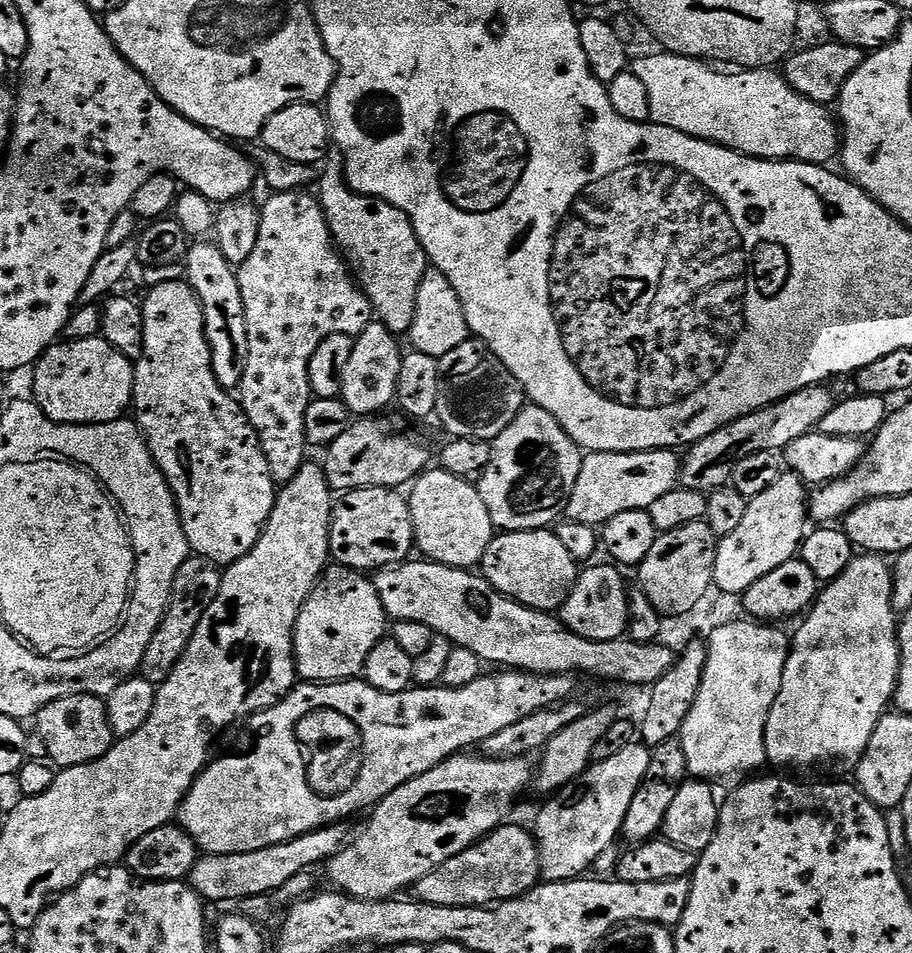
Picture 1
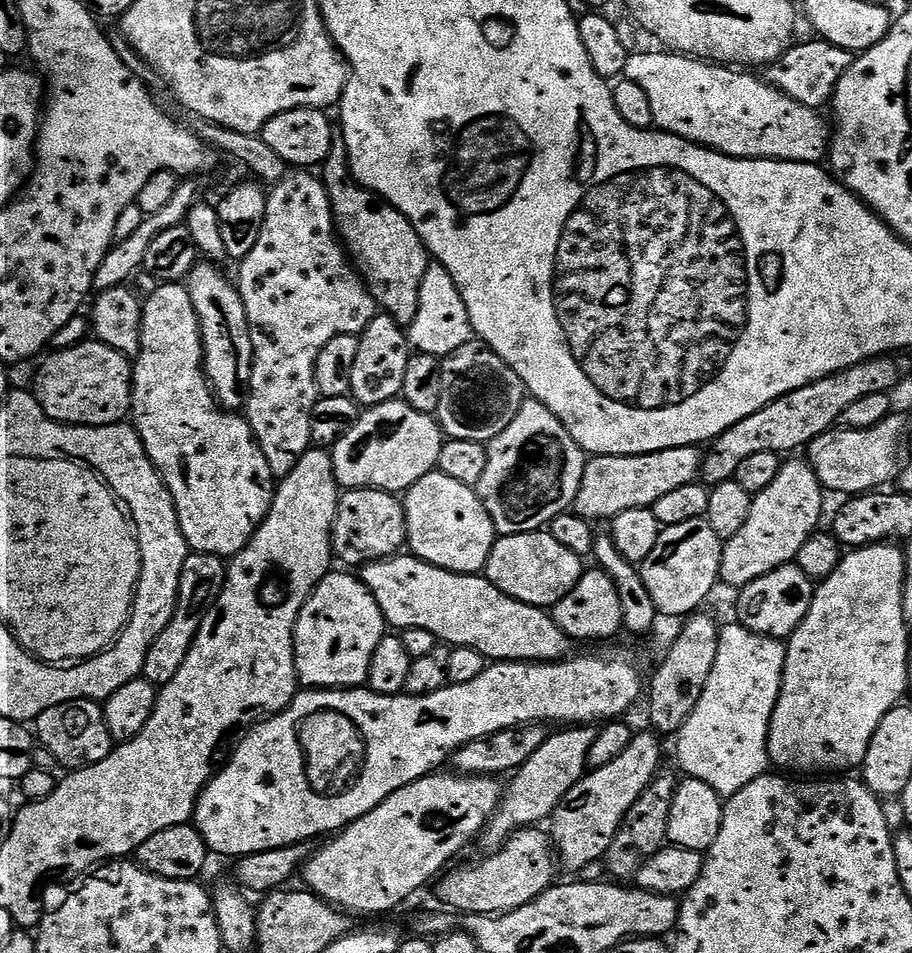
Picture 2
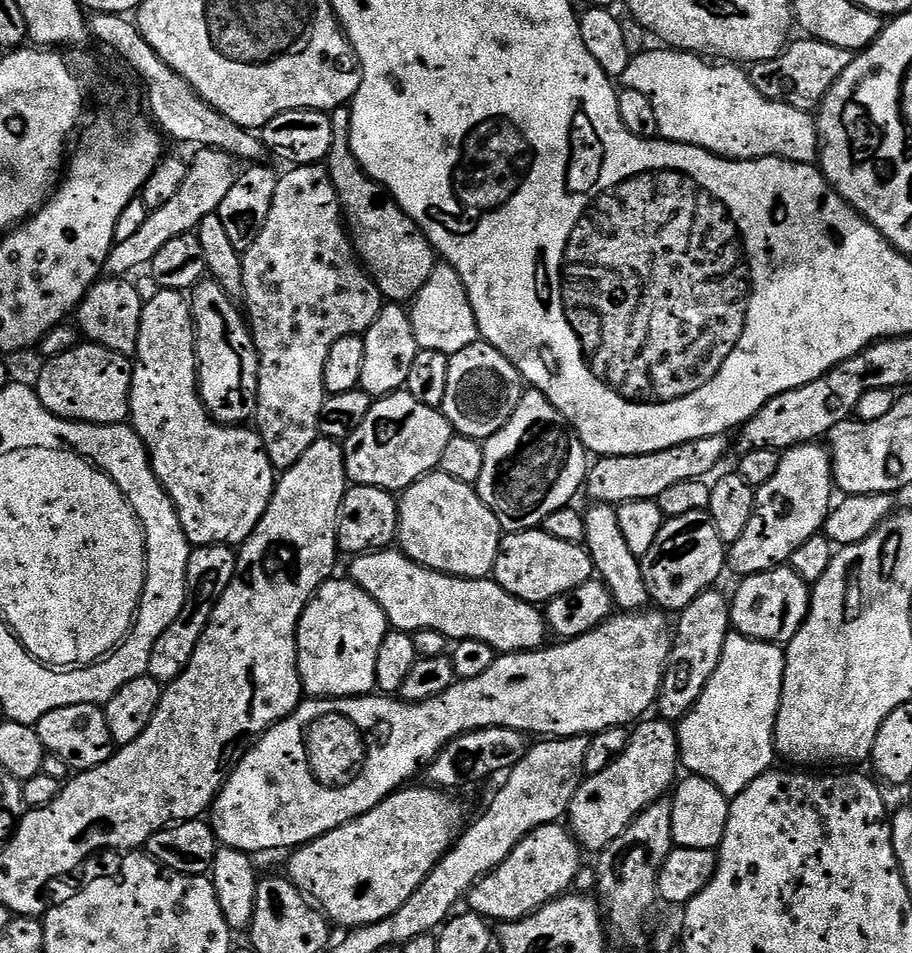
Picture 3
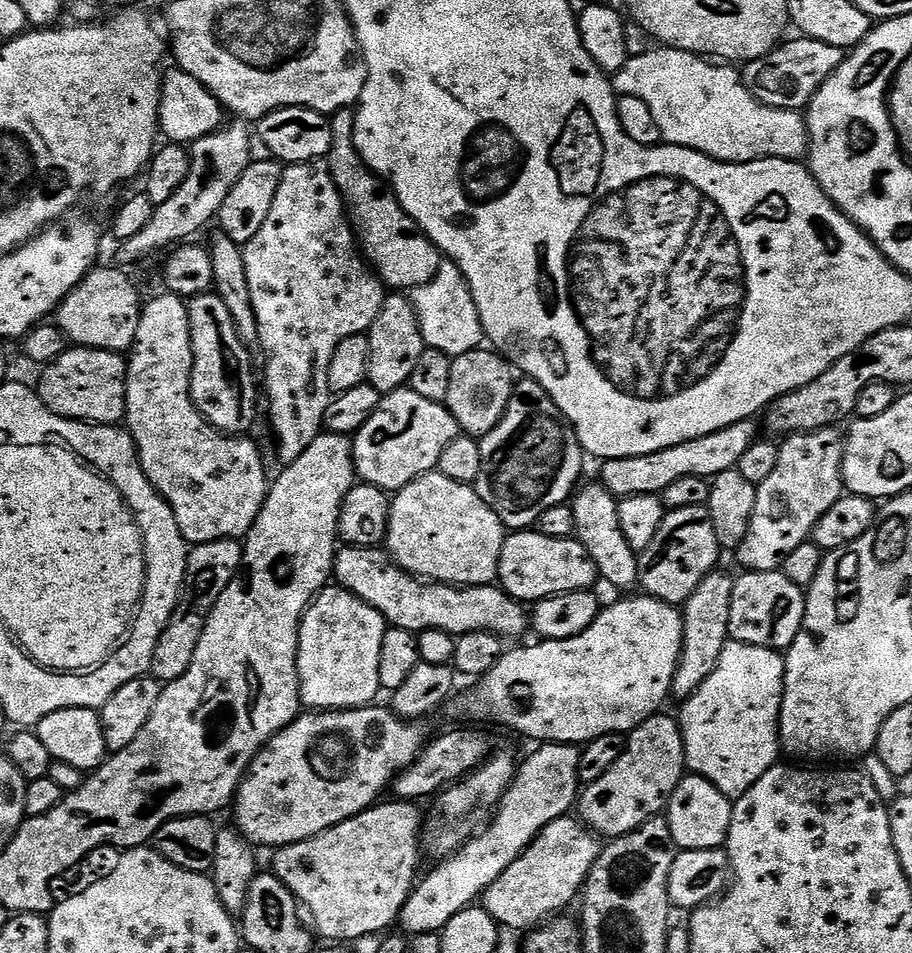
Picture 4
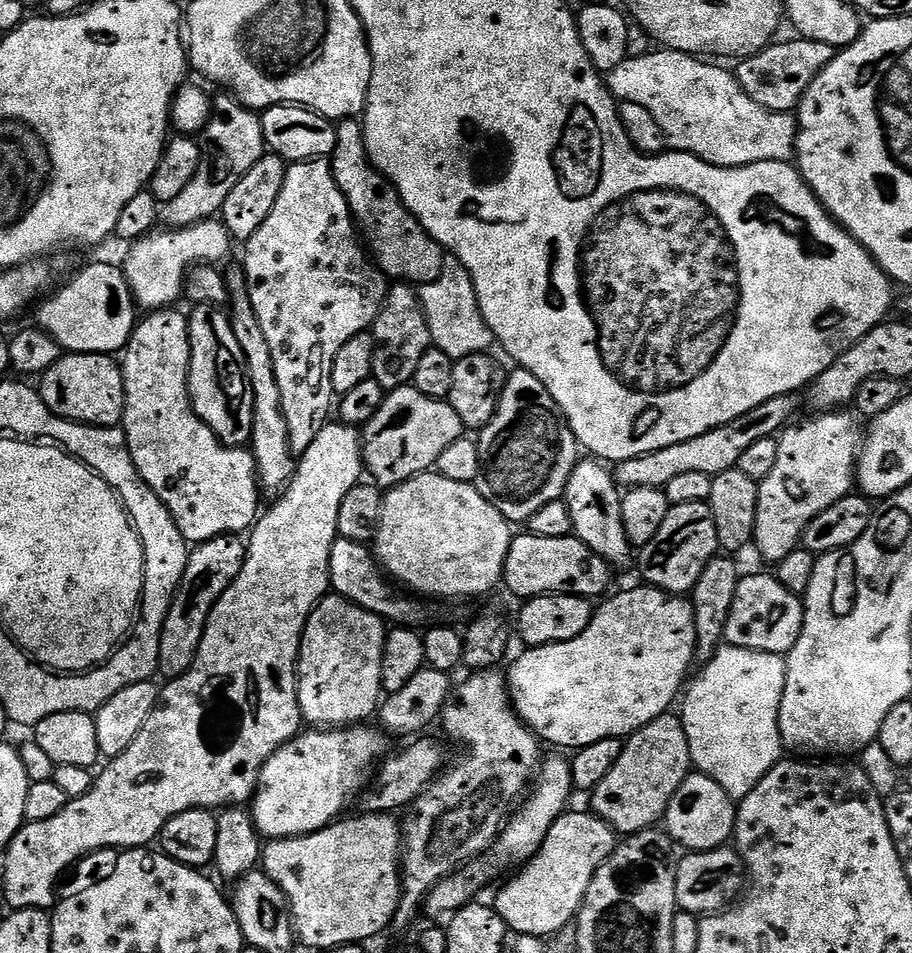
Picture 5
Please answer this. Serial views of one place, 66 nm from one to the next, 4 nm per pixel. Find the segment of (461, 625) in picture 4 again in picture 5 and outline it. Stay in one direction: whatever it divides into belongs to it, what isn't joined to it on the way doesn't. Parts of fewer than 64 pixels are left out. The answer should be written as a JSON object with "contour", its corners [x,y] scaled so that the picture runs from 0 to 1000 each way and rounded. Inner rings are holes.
{"contour":[[[371,565],[362,577],[362,607],[360,611],[367,624],[406,640],[422,653],[431,651],[429,654],[434,657],[461,657],[465,651],[465,638],[461,635],[464,633],[431,616],[427,605],[419,599],[411,582],[406,578],[404,571],[394,571],[387,567]]]}

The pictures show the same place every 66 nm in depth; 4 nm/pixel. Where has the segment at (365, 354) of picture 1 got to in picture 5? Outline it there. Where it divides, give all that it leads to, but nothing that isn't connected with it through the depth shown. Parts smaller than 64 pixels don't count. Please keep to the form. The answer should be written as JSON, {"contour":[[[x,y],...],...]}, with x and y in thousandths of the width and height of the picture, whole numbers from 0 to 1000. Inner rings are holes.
{"contour":[[[434,296],[421,308],[421,316],[408,341],[407,350],[412,357],[407,398],[416,401],[422,409],[451,404],[454,387],[467,367],[475,364],[471,342],[463,325],[459,305],[451,298]]]}

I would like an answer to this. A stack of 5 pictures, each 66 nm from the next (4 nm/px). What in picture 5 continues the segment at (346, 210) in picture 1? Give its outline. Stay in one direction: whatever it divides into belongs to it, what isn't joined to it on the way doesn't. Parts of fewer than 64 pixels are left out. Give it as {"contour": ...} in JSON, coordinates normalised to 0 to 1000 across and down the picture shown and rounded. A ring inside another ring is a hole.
{"contour":[[[394,125],[374,126],[368,130],[368,152],[362,171],[366,191],[371,191],[371,199],[375,199],[379,208],[387,232],[393,236],[412,280],[430,296],[453,300],[476,296],[476,292],[485,288],[489,265],[443,215],[429,189],[408,175]]]}

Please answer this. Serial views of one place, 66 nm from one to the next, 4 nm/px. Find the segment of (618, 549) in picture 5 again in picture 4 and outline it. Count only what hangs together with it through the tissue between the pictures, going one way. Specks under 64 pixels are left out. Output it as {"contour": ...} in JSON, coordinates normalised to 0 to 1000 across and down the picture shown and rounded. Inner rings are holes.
{"contour":[[[657,506],[643,508],[625,525],[629,535],[630,566],[643,573],[643,581],[651,586],[651,594],[659,610],[663,609],[669,616],[677,617],[680,623],[696,622],[702,617],[702,586],[691,569],[686,569],[686,560],[682,560],[682,548],[678,548],[677,522],[671,520],[669,514],[664,514]]]}

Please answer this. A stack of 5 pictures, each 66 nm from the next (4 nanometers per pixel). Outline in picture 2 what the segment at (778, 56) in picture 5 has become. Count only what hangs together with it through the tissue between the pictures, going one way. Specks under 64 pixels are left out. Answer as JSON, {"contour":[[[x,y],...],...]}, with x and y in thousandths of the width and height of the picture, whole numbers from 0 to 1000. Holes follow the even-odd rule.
{"contour":[[[898,40],[889,41],[884,43],[883,46],[870,45],[868,49],[862,51],[849,66],[841,68],[840,83],[848,92],[852,92],[857,99],[862,99],[862,103],[871,103],[871,107],[879,107],[879,111],[888,111],[899,115],[902,114],[902,109],[905,112],[917,100],[919,86],[923,86],[928,73],[932,73],[936,59],[935,56],[929,55],[923,48],[914,48]]]}

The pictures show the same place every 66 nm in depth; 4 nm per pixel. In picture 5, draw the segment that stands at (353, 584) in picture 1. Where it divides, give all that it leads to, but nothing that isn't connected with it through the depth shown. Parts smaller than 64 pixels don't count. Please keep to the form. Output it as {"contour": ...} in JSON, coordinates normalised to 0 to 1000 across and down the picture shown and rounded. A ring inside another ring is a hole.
{"contour":[[[361,623],[343,638],[341,644],[338,645],[338,652],[333,658],[333,668],[329,671],[329,696],[325,699],[325,727],[327,728],[327,737],[329,738],[329,750],[334,757],[338,756],[339,761],[345,762],[351,766],[367,766],[370,764],[379,764],[383,762],[395,762],[400,759],[399,756],[404,750],[413,746],[414,740],[419,735],[419,723],[417,721],[417,708],[419,707],[419,682],[421,681],[421,669],[423,666],[422,652],[416,646],[411,646],[406,640],[401,640],[397,636],[393,636],[388,632],[384,632],[379,627]]]}

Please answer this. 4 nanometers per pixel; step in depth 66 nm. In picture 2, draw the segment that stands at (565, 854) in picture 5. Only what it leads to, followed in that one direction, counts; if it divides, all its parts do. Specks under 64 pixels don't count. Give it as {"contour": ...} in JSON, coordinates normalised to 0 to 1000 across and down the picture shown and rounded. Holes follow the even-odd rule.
{"contour":[[[592,867],[568,869],[547,890],[531,896],[527,902],[509,907],[505,911],[492,910],[477,929],[487,948],[484,950],[504,959],[542,961],[568,955],[568,951],[577,951],[577,946],[586,946],[586,942],[604,932],[611,922],[612,899],[602,874],[594,870]]]}

